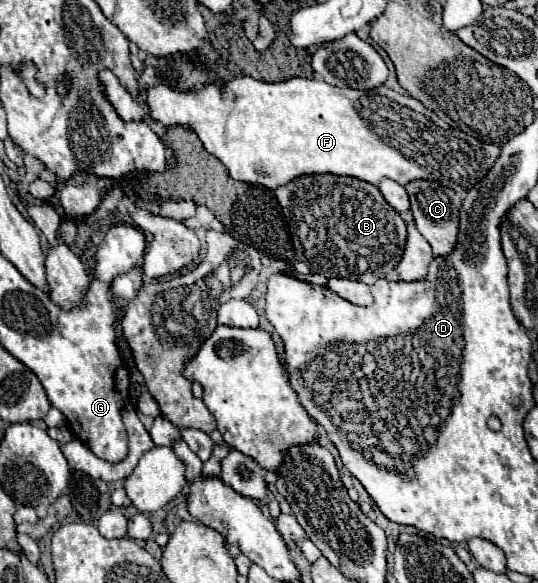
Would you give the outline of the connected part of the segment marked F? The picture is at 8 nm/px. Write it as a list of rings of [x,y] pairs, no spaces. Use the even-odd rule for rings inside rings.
[[[107,68],[99,72],[99,82],[103,86],[103,96],[117,110],[121,120],[153,120],[163,126],[189,126],[197,132],[205,150],[227,166],[233,180],[261,184],[269,190],[277,190],[277,186],[285,186],[293,178],[301,178],[301,174],[337,174],[353,176],[373,186],[379,186],[383,178],[391,178],[401,186],[415,178],[423,178],[461,192],[471,190],[489,172],[499,156],[499,146],[479,142],[477,138],[451,128],[419,100],[411,98],[409,94],[399,94],[387,86],[373,90],[353,90],[337,88],[315,78],[263,82],[239,74],[223,82],[207,82],[199,90],[177,90],[165,84],[157,84],[147,86],[145,90],[137,90],[137,94],[129,94],[129,90],[121,86],[119,78]]]

